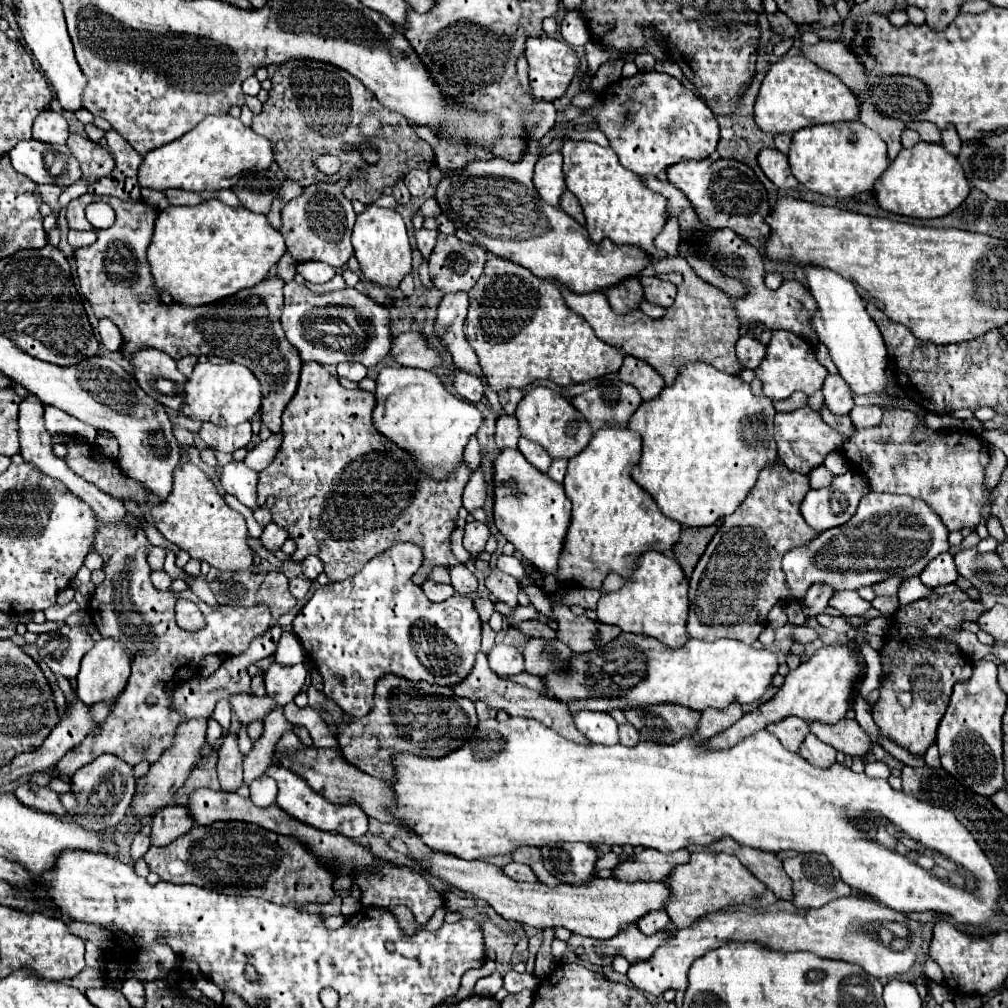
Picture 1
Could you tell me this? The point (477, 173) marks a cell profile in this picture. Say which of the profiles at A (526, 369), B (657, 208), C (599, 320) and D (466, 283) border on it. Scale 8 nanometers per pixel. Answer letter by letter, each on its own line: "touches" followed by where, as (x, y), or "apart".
A: touches (523, 266)
B: touches (617, 243)
C: touches (573, 290)
D: touches (483, 246)

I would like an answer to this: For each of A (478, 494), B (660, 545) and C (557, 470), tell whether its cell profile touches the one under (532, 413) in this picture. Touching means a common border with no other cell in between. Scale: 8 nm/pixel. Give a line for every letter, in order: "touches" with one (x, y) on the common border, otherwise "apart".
A: apart
B: touches (583, 449)
C: touches (560, 458)

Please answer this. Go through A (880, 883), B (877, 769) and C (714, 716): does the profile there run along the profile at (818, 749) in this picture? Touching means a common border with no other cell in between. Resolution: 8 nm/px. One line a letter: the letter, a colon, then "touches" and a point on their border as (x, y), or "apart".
A: touches (814, 764)
B: apart
C: apart

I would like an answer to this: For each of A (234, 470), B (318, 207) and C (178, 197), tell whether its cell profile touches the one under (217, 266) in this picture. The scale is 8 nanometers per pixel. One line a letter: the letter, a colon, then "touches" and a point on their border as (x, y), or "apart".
A: apart
B: touches (284, 240)
C: touches (187, 205)

